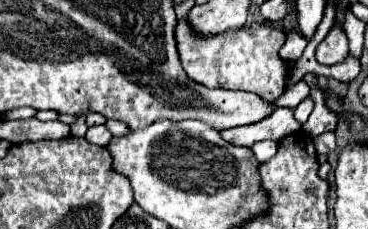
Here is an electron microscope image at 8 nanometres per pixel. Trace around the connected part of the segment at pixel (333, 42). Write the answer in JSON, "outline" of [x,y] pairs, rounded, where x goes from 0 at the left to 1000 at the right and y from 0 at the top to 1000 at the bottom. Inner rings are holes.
{"outline":[[[910,105],[894,140],[894,157],[872,183],[872,201],[861,201],[856,218],[856,262],[867,279],[883,279],[883,288],[905,288],[905,279],[921,279],[943,253],[948,236],[948,201],[943,201],[943,157],[938,140],[927,131],[921,105]]]}

